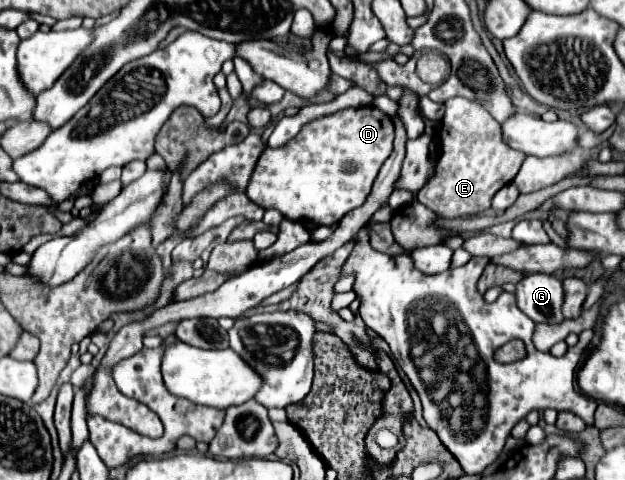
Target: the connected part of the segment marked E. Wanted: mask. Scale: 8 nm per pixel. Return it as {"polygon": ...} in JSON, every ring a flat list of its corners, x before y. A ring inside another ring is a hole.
{"polygon":[[450,98,446,114,438,126,440,156,434,176,416,194,416,200,436,212,438,218,462,218,482,214,490,208,492,196,518,174,524,154,502,142,500,124,490,118,490,112,468,98]]}

